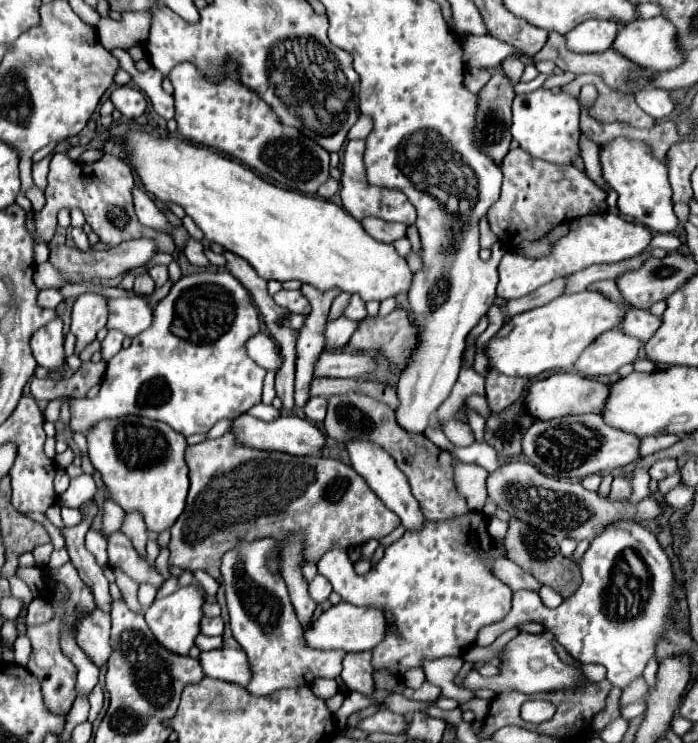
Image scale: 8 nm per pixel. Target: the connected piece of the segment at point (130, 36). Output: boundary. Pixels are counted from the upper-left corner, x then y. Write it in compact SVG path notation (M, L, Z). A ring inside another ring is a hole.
M124 13L122 21L102 19L96 27L98 39L106 49L130 49L142 45L148 38L150 15L148 13Z

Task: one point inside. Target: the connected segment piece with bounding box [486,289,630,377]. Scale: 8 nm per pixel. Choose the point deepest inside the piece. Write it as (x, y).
(551, 337)

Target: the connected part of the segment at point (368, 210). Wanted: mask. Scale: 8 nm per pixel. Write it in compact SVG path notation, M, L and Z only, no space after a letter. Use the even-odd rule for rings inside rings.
M356 139L356 141L348 141L348 145L344 149L342 179L340 179L342 207L356 219L374 215L384 221L398 221L404 225L412 225L416 221L416 209L408 201L408 197L404 197L404 193L400 193L400 189L384 189L378 185L368 185L366 169L364 169L364 145L366 145L366 139Z

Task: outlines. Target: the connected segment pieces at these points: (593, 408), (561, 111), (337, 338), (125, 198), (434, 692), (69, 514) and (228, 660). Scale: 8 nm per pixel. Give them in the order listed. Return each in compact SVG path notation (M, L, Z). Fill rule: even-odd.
M556 373L548 379L536 381L530 387L530 393L526 397L526 407L528 413L536 419L548 421L554 417L564 417L564 415L580 415L580 413L602 413L606 401L608 401L610 385L604 385L596 379L582 377L578 373Z
M536 89L526 95L514 97L514 121L512 137L520 147L536 159L544 159L556 165L572 165L580 153L580 103L570 93L552 93L546 89Z
M346 317L330 321L326 325L326 331L324 331L324 337L326 337L324 349L340 349L340 347L344 347L348 343L348 339L352 337L356 325L358 325L356 321L346 319Z
M56 153L50 163L50 173L48 173L48 187L46 187L46 205L40 213L34 213L34 227L36 227L36 243L50 243L56 231L56 215L60 209L80 209L86 217L86 223L92 227L92 231L98 235L98 239L110 247L120 245L122 241L128 239L140 239L148 237L156 243L162 253L174 253L174 241L158 233L154 229L148 229L140 225L136 213L134 213L134 203L132 203L132 187L134 187L134 177L132 171L124 161L120 161L114 155L104 155L96 163L78 163L72 161L66 153Z
M424 683L420 689L406 689L406 691L402 691L402 695L404 697L408 697L408 699L412 699L412 701L426 701L426 703L432 703L432 701L436 701L438 697L440 697L440 687L436 687L436 685L432 685L432 683Z
M62 507L61 517L63 519L64 525L67 527L77 525L81 522L81 513L79 509Z
M220 647L216 651L200 653L198 659L200 659L200 665L202 665L206 677L236 683L242 687L246 687L252 677L248 657L242 649Z

